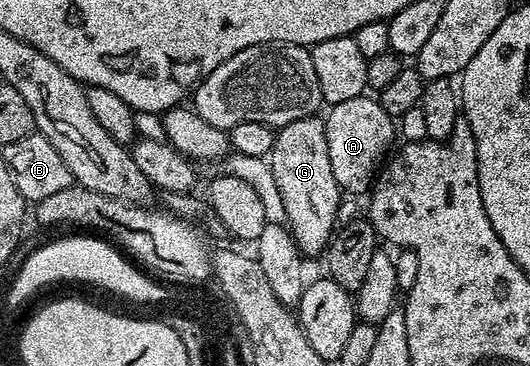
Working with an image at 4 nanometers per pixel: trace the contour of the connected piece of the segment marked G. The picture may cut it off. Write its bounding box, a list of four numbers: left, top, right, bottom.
[268,115,342,256]

